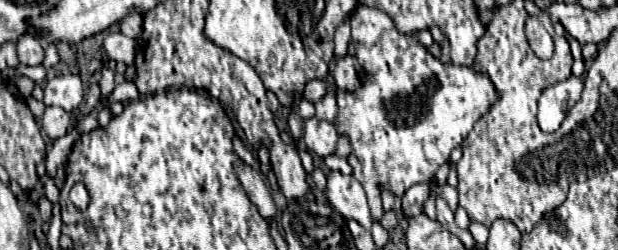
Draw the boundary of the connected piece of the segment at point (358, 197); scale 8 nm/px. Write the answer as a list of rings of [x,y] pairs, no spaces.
[[[331,171],[327,175],[327,199],[329,203],[345,217],[355,219],[365,229],[371,229],[373,217],[369,213],[367,197],[363,193],[363,187],[359,181],[355,181],[353,175],[341,175],[337,171]]]

